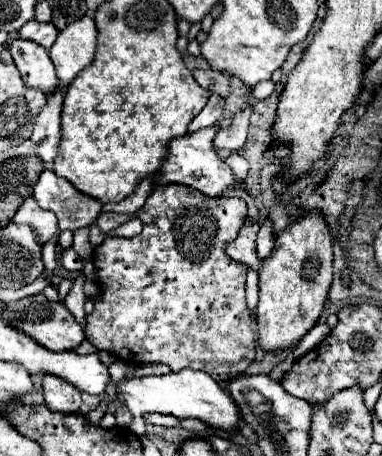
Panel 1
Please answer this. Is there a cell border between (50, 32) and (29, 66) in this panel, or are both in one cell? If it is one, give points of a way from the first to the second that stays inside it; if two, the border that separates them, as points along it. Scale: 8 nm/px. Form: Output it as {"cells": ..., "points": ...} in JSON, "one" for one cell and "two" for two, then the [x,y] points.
{"cells":"two","points":[[19,37],[23,38],[24,40],[36,42],[36,44],[40,44],[40,46],[43,46],[44,48],[46,48],[46,50],[49,51]]}

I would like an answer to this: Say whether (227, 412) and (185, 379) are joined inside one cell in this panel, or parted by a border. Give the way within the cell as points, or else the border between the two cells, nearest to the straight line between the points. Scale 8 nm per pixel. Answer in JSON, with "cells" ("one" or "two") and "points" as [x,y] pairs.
{"cells":"one","points":[[227,410]]}

